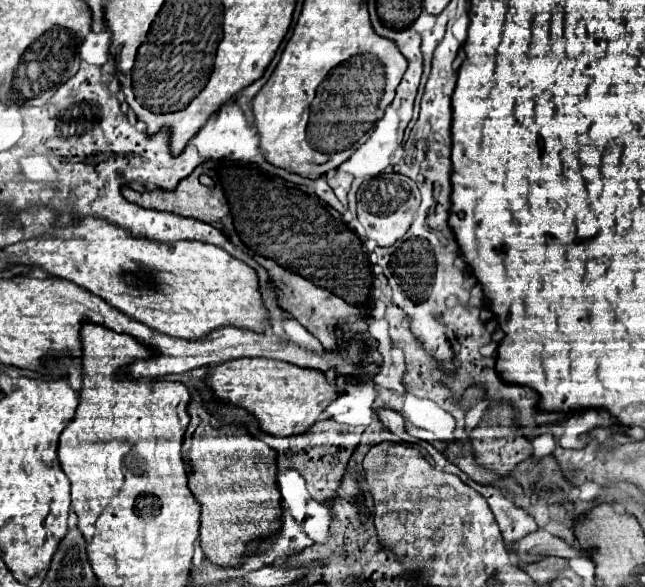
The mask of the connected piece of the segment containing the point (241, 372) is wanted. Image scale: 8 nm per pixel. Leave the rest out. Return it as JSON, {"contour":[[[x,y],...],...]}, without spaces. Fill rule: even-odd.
{"contour":[[[240,358],[212,366],[206,384],[214,400],[248,410],[258,420],[258,428],[272,436],[304,434],[326,406],[338,398],[336,388],[318,370],[286,366],[286,362],[268,358]]]}

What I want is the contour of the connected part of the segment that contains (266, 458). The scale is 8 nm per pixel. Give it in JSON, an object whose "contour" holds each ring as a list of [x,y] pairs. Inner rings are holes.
{"contour":[[[196,394],[188,406],[190,426],[186,430],[186,438],[182,444],[184,460],[188,466],[188,480],[196,500],[202,506],[202,524],[200,524],[200,546],[204,558],[222,568],[238,568],[242,558],[250,556],[250,544],[266,540],[282,530],[282,496],[278,490],[276,474],[276,450],[264,444],[258,438],[252,438],[240,426],[220,424],[214,416],[206,412],[202,406],[202,398]]]}

